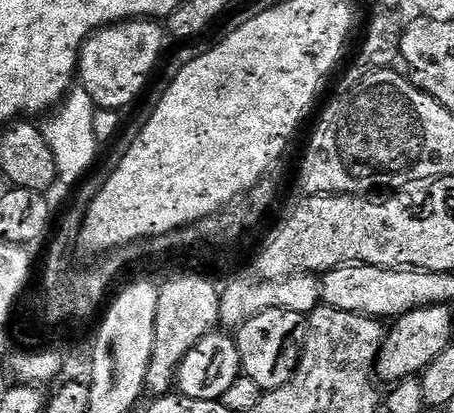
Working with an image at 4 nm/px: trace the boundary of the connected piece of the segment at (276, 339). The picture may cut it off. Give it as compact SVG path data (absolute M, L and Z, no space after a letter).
M262 310L260 314L254 314L244 326L238 327L234 335L241 352L243 374L264 392L289 384L303 355L306 335L306 314L298 314L292 310Z

